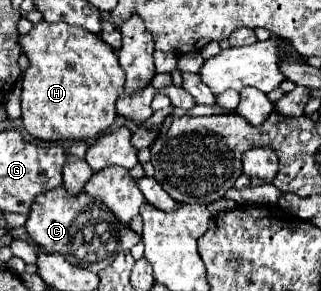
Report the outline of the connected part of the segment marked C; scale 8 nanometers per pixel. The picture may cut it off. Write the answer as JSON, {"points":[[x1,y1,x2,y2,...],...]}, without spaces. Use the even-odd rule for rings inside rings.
{"points":[[63,187,35,197,25,229,45,253,61,253,69,263,93,273,99,273,113,263,117,253,131,249,141,241,141,237,123,227,99,199,87,193,71,197]]}

